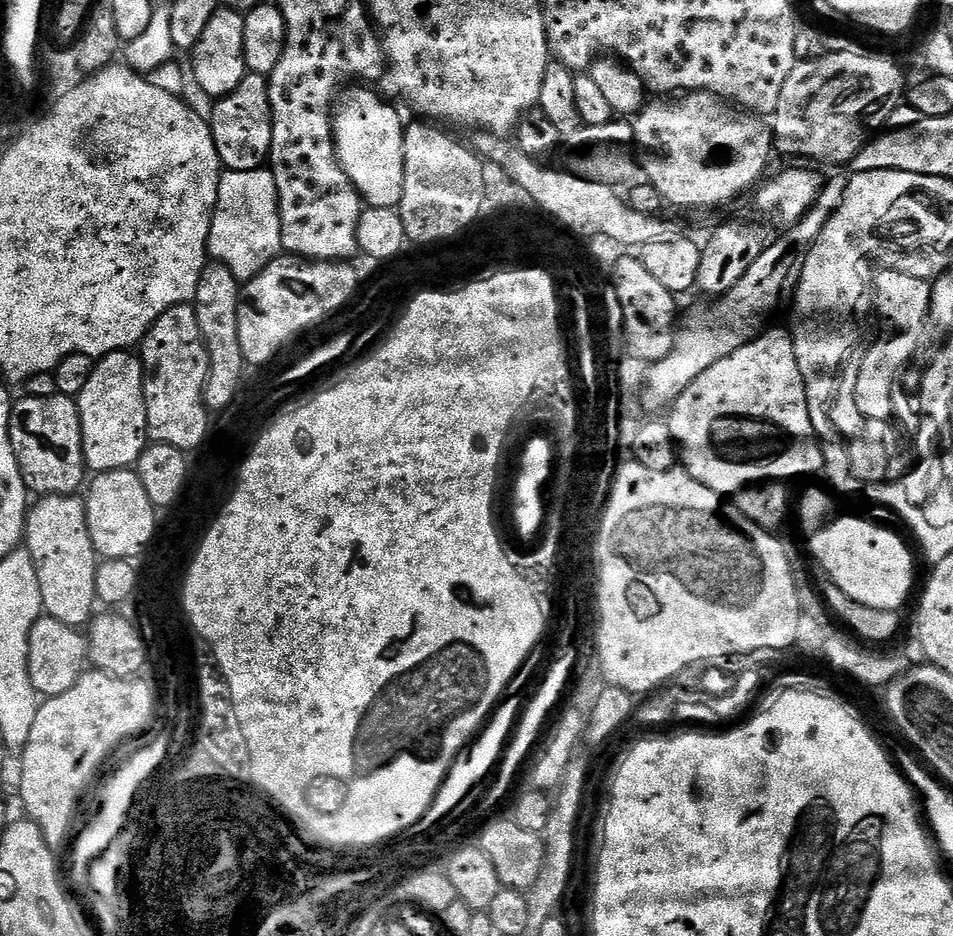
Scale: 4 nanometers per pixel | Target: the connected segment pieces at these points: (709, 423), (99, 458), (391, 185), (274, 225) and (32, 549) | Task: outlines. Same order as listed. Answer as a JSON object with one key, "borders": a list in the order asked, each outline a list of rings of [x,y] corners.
{"borders":[[[[769,327],[763,334],[757,336],[741,350],[736,350],[730,357],[716,362],[714,366],[708,367],[702,372],[700,377],[684,391],[675,404],[671,405],[666,419],[670,426],[672,441],[676,443],[679,459],[682,461],[682,467],[685,468],[692,477],[698,482],[705,484],[710,490],[714,490],[719,496],[725,498],[734,498],[734,503],[744,515],[749,516],[755,524],[769,530],[775,529],[775,524],[784,516],[784,507],[788,504],[788,488],[783,484],[783,480],[792,480],[795,476],[808,476],[817,472],[821,473],[824,469],[824,458],[822,445],[816,430],[813,428],[811,420],[807,392],[802,378],[802,372],[795,358],[794,348],[792,347],[792,338],[787,331],[780,328]]],[[[128,350],[99,357],[75,402],[80,415],[85,465],[96,474],[132,468],[143,454],[148,440],[144,367],[139,359]]],[[[348,86],[341,91],[332,114],[332,140],[336,143],[336,153],[338,154],[338,162],[342,166],[342,170],[346,170],[346,178],[350,180],[353,186],[356,187],[357,194],[360,195],[361,201],[369,208],[396,208],[402,198],[403,190],[403,174],[404,174],[404,160],[403,160],[403,138],[404,129],[406,127],[405,121],[400,121],[400,116],[387,104],[386,101],[380,100],[380,96],[376,92],[371,92],[371,87],[368,86]]],[[[271,169],[221,173],[218,198],[208,234],[209,257],[227,267],[236,280],[245,282],[281,255],[281,218],[277,210],[277,187]]],[[[76,494],[39,497],[24,519],[23,543],[38,576],[44,612],[66,626],[83,629],[94,616],[92,607],[98,604],[94,590],[98,553],[90,538],[83,499]]]]}

